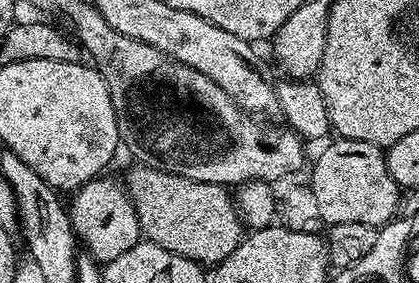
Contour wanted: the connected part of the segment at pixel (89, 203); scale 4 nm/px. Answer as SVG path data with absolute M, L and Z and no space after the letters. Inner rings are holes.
M108 176L96 177L75 190L68 209L68 218L72 220L72 230L79 244L88 248L85 249L87 256L97 263L107 263L131 253L142 241L138 215L134 211L134 203L128 198L127 188Z

